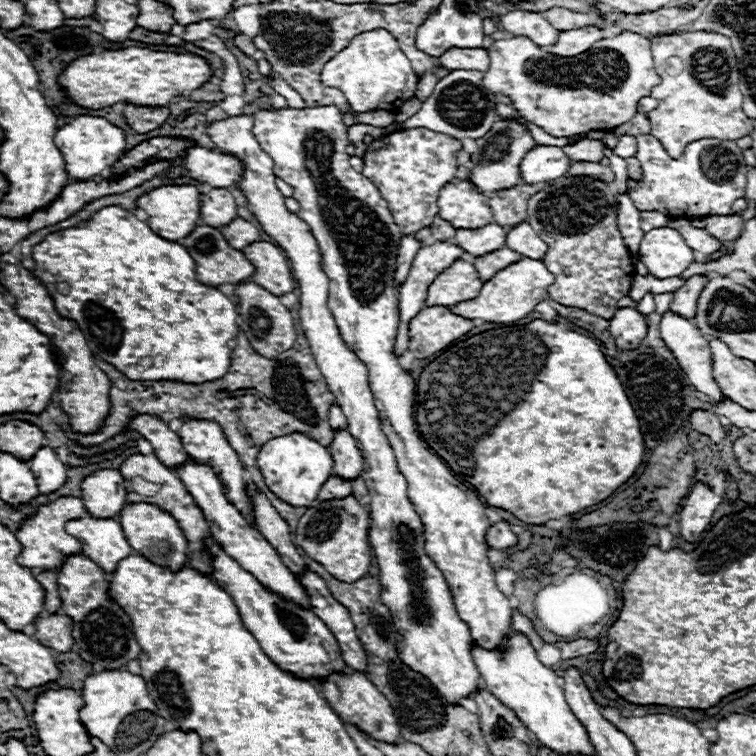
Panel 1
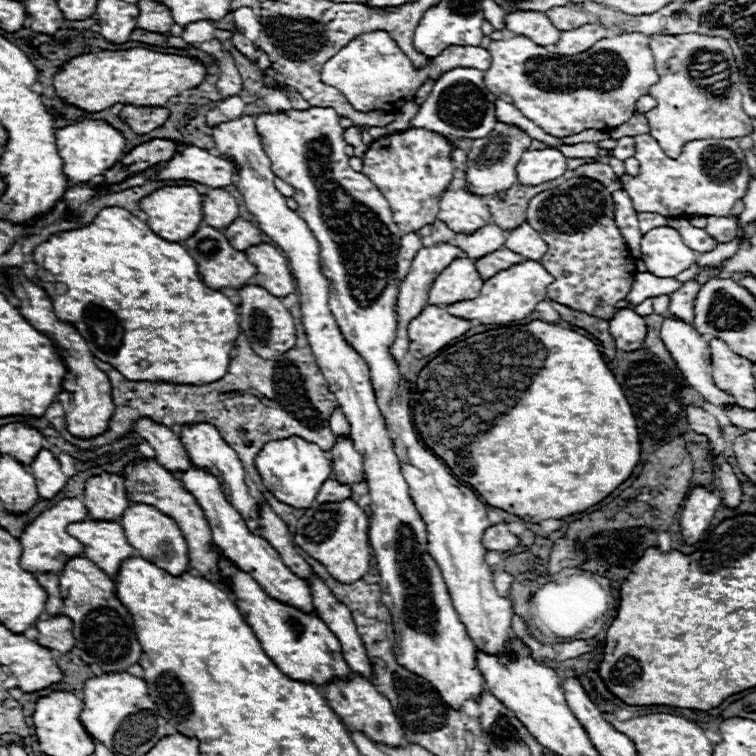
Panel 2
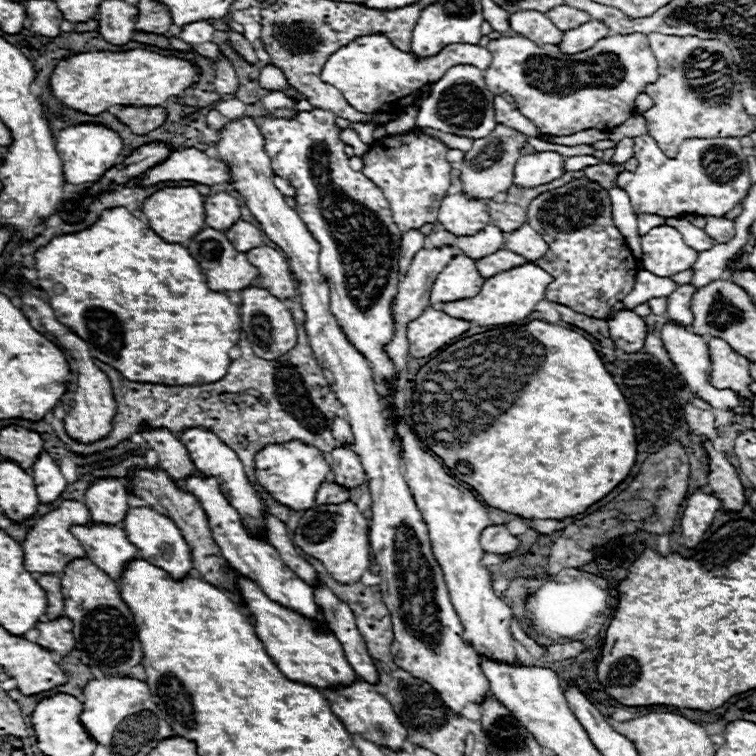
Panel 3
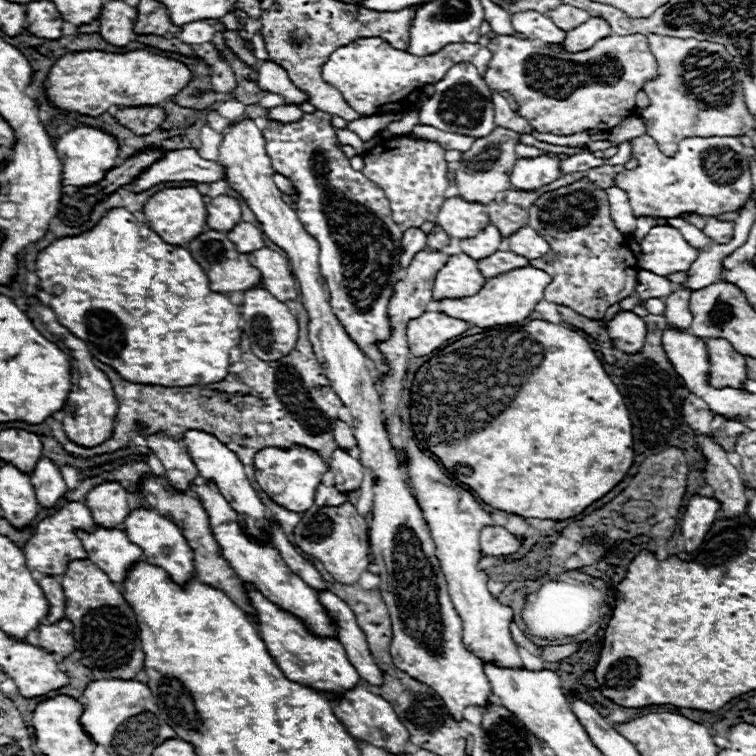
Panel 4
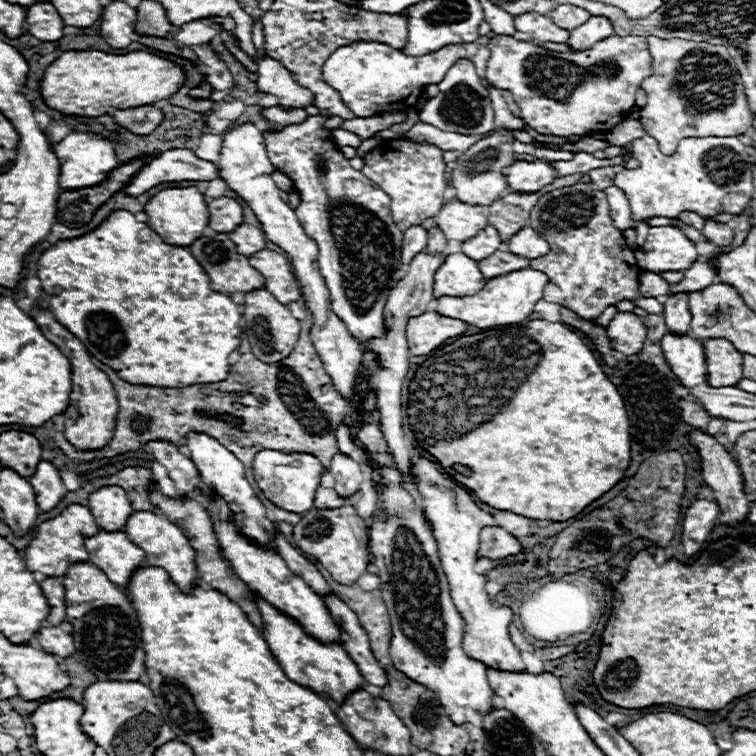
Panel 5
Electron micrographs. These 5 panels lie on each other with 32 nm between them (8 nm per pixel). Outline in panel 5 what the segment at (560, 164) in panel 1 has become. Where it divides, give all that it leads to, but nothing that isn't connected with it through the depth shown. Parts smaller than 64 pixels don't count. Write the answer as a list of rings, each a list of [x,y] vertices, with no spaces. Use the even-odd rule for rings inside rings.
[[[538,158],[534,162],[516,160],[510,168],[504,168],[504,176],[514,192],[538,192],[542,186],[558,178],[550,160]]]

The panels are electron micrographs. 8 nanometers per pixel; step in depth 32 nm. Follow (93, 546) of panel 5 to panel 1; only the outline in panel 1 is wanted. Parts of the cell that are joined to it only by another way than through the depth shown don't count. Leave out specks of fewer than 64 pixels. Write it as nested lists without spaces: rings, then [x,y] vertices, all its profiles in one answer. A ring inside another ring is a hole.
[[[74,518],[66,522],[66,532],[76,536],[82,544],[82,554],[102,564],[108,574],[114,572],[122,558],[136,552],[124,538],[120,522],[114,518]]]

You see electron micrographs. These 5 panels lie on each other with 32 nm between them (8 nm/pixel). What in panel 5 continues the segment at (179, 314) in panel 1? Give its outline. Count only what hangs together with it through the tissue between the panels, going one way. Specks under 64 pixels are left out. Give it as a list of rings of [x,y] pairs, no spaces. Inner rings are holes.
[[[114,210],[108,218],[102,220],[102,224],[98,228],[94,228],[92,232],[78,236],[78,238],[70,238],[70,240],[60,240],[54,246],[50,246],[48,250],[44,250],[38,258],[38,272],[36,276],[42,282],[42,290],[50,296],[50,310],[54,312],[54,318],[66,326],[70,332],[74,332],[74,336],[78,336],[78,340],[82,340],[88,348],[88,352],[108,364],[110,368],[114,368],[118,372],[118,376],[130,384],[146,384],[146,386],[190,386],[190,384],[210,384],[210,382],[218,382],[218,380],[226,380],[228,376],[228,356],[232,350],[236,350],[240,346],[240,306],[234,304],[230,300],[228,294],[222,292],[214,292],[210,290],[210,280],[208,274],[204,272],[204,268],[196,262],[196,258],[182,246],[170,246],[166,242],[162,242],[162,238],[158,234],[152,232],[152,240],[150,242],[140,242],[138,234],[140,230],[146,228],[144,222],[138,222],[134,218],[134,214],[130,214],[128,210]]]

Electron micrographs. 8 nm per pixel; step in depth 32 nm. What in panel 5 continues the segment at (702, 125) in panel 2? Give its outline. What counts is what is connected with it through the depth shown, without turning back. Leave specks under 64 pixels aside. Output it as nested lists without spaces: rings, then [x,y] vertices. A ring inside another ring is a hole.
[[[648,36],[648,48],[654,60],[654,76],[642,82],[642,88],[648,94],[648,104],[640,110],[640,122],[648,136],[652,136],[664,154],[676,152],[676,146],[682,138],[706,138],[706,136],[740,136],[752,128],[754,116],[748,110],[746,94],[738,72],[732,66],[732,56],[726,48],[718,44],[694,42],[670,38],[662,40],[658,36]]]

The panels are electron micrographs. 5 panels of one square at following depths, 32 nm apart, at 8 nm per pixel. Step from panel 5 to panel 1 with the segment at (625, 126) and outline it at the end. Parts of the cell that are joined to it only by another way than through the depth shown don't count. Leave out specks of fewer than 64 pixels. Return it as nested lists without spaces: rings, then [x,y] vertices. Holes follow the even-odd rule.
[[[638,112],[632,120],[628,120],[626,124],[622,124],[622,126],[618,126],[618,128],[614,130],[614,134],[618,134],[618,136],[624,136],[624,134],[638,136],[638,134],[642,134],[642,132],[650,132],[648,116],[642,114],[642,112]]]

